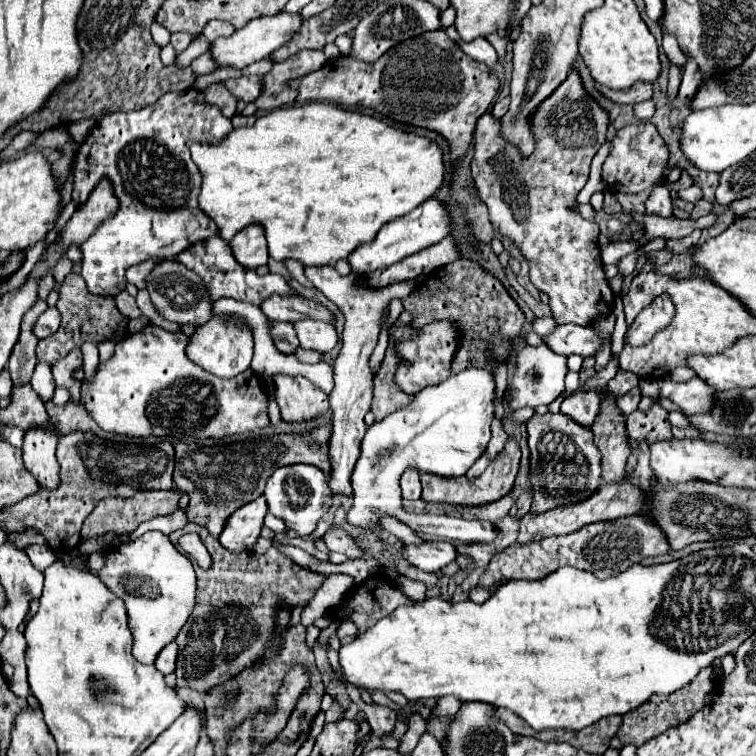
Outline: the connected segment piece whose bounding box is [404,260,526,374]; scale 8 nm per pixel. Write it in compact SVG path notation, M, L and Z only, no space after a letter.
M470 260L450 262L430 274L422 282L422 286L416 286L416 290L408 298L404 298L404 308L412 312L412 326L416 328L444 318L460 326L462 338L452 362L452 374L458 374L468 366L492 370L490 362L486 360L486 348L490 348L496 358L506 362L514 352L512 342L518 338L526 322L524 312L510 298L506 288L492 274L486 274L476 262Z

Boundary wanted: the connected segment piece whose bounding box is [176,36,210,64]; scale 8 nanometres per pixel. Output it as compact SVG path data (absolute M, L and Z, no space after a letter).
M198 38L198 40L194 40L182 54L178 54L178 58L176 58L176 64L190 64L194 58L198 58L198 56L202 56L204 52L208 52L208 44L210 42L206 42L206 38Z

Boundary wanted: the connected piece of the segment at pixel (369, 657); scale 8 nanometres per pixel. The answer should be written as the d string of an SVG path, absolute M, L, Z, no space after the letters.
M678 560L670 564L658 564L658 566L630 566L626 572L618 576L610 576L606 580L598 580L590 572L582 572L578 568L558 568L554 574L546 576L544 580L528 582L528 580L508 580L502 584L496 594L492 594L486 602L476 604L472 600L452 604L442 598L426 598L416 604L398 606L392 614L378 620L370 630L358 634L352 642L340 646L338 662L340 670L330 670L330 674L336 678L338 684L352 684L358 690L366 690L368 694L374 694L376 690L388 694L388 692L400 692L412 702L428 700L428 698L442 698L442 696L456 696L464 702L486 702L492 706L502 706L524 718L534 730L548 730L548 728L566 728L566 730L582 730L600 718L614 716L614 714L626 714L636 710L642 702L646 702L652 694L672 694L680 690L682 686L690 684L700 670L710 666L714 658L722 658L728 652L734 652L746 638L748 632L740 632L736 638L724 638L724 636L712 636L708 632L692 632L690 628L684 628L684 616L674 616L674 600L664 600L664 588L668 588L668 582L674 578L678 570Z

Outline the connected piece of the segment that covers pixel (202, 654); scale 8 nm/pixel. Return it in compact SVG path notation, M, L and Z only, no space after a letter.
M188 524L184 532L196 532L200 536L212 556L212 568L202 570L194 564L198 580L196 606L176 638L176 686L190 686L198 692L208 692L234 678L248 668L258 654L262 654L274 626L272 614L278 600L284 598L292 606L310 602L326 576L294 564L274 546L266 554L256 554L252 550L228 552L198 524Z

